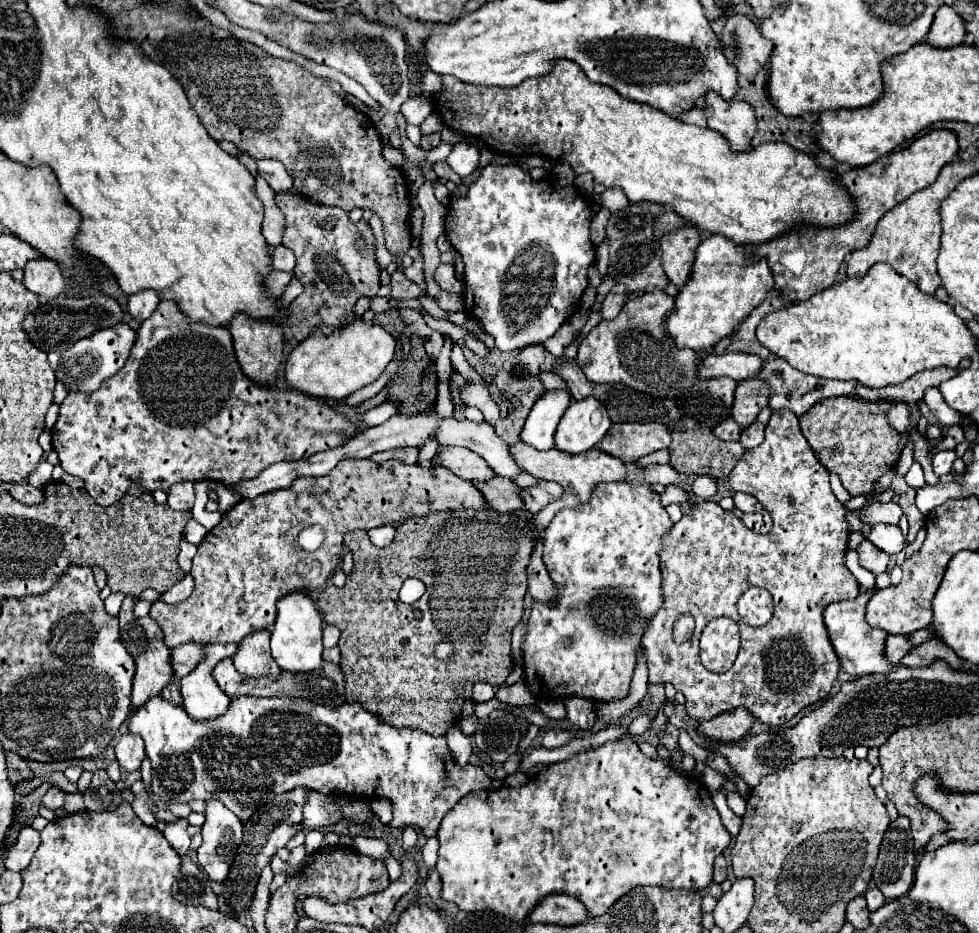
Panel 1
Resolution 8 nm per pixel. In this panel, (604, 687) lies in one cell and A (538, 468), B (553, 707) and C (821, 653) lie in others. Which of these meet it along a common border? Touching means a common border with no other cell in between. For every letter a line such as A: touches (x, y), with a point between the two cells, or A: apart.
A: touches (584, 503)
B: touches (550, 699)
C: touches (661, 585)

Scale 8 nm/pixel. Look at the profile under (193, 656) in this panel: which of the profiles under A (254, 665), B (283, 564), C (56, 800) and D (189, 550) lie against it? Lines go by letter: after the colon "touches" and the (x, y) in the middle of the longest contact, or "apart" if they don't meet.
A: apart
B: touches (186, 643)
C: apart
D: apart

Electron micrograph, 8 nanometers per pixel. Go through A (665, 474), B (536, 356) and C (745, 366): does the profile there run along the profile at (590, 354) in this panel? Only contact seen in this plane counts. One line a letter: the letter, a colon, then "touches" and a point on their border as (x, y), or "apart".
A: apart
B: apart
C: touches (697, 368)

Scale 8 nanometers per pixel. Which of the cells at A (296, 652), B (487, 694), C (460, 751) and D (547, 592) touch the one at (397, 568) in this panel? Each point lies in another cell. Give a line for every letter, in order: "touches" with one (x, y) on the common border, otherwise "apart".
A: touches (321, 613)
B: touches (481, 681)
C: touches (449, 727)
D: touches (528, 564)

